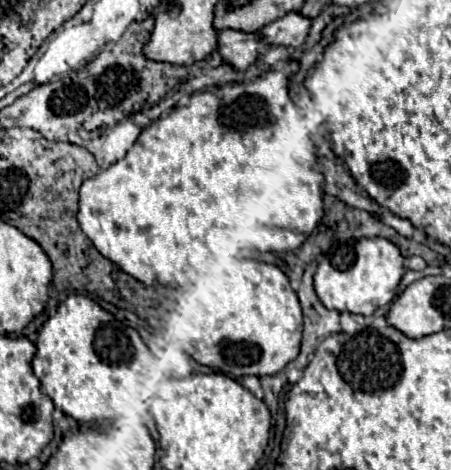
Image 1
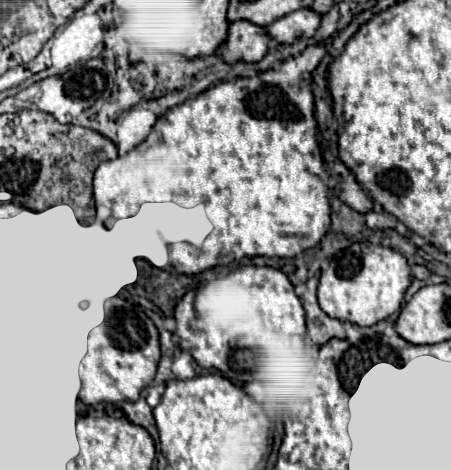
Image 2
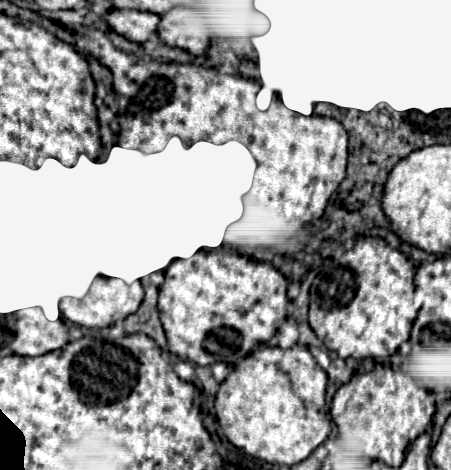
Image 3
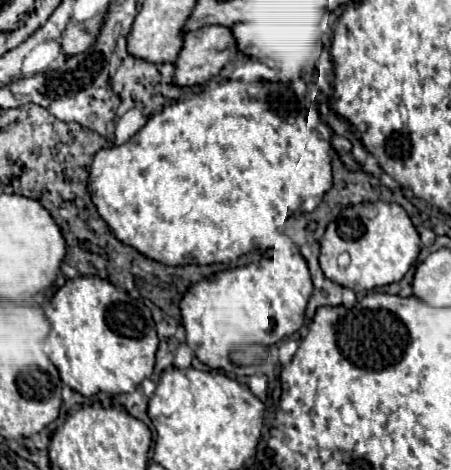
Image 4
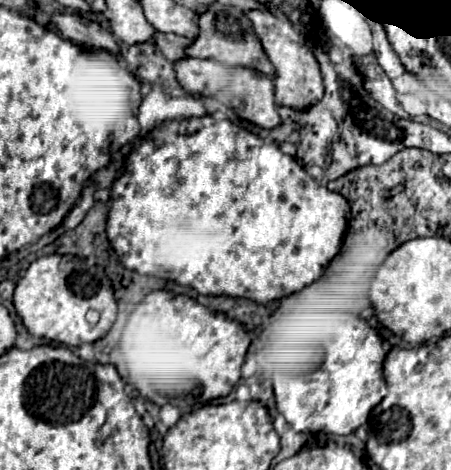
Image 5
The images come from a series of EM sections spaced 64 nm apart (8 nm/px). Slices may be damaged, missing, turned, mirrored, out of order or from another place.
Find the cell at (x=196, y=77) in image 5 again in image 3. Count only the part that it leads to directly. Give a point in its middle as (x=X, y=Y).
(x=135, y=27)

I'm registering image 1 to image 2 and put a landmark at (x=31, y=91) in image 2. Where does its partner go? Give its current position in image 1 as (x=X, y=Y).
(x=13, y=108)

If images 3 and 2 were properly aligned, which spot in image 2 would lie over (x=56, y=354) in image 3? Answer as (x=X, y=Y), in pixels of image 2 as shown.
(x=415, y=345)

